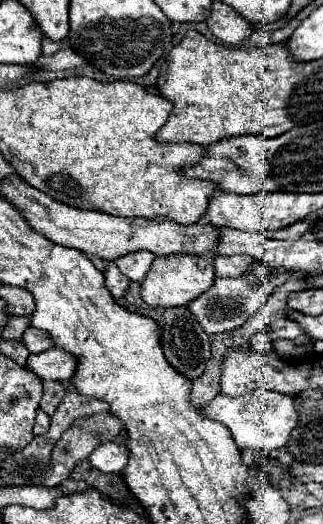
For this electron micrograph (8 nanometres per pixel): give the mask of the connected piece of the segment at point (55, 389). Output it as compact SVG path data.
M43 381L41 409L43 409L47 415L53 415L55 409L59 407L63 395L65 395L65 387L63 387L59 381Z

